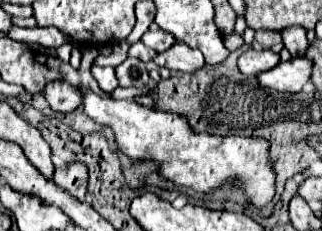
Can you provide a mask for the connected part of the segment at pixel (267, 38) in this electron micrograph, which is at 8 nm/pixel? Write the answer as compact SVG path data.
M257 31L257 33L255 33L255 41L257 41L261 47L269 49L271 45L281 43L281 33L279 33L279 31Z

